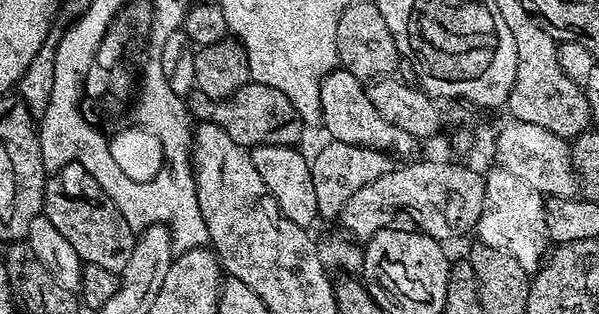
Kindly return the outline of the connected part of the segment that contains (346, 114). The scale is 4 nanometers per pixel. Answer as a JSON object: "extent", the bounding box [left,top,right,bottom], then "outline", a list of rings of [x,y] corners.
{"extent":[321,67,417,159],"outline":[[[336,67],[321,83],[321,125],[327,128],[326,136],[330,140],[364,145],[396,158],[403,157],[399,159],[410,158],[417,145],[416,137],[409,135],[409,131],[401,131],[401,127],[393,127],[393,123],[369,103],[364,82],[342,67]]]}

